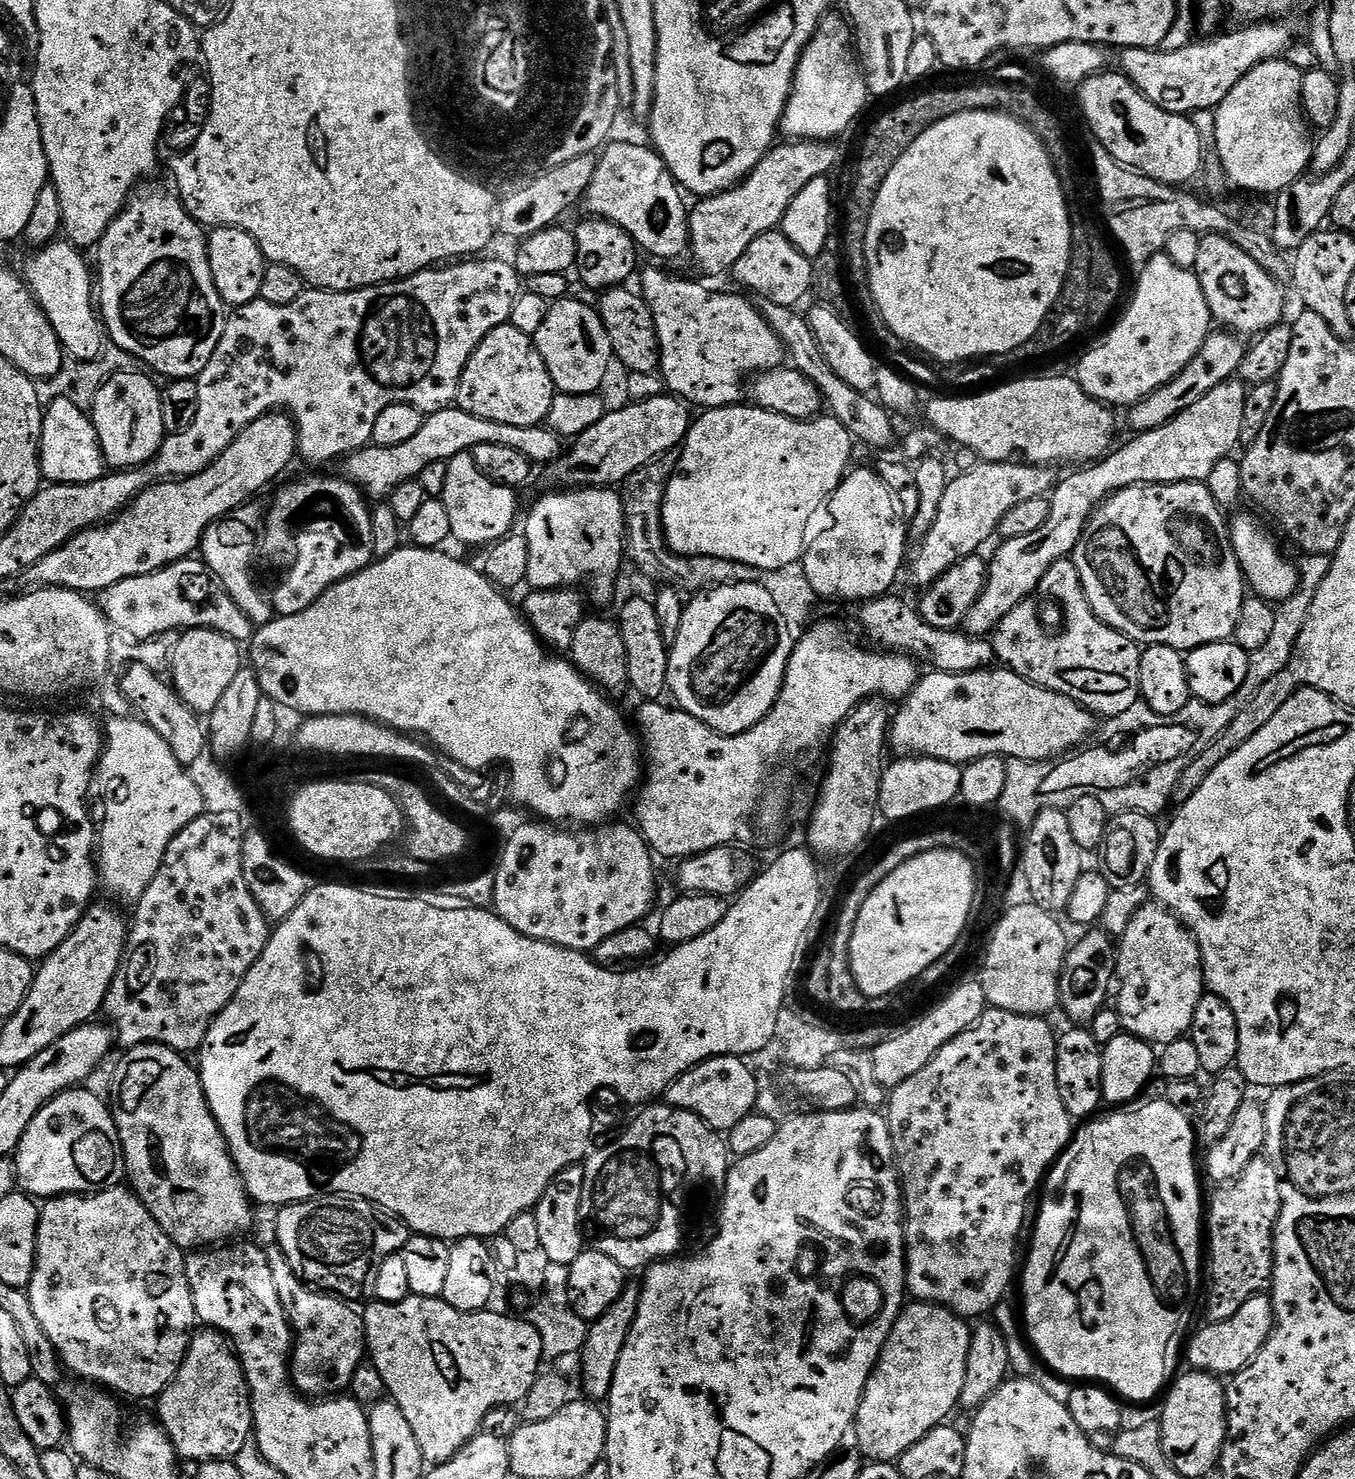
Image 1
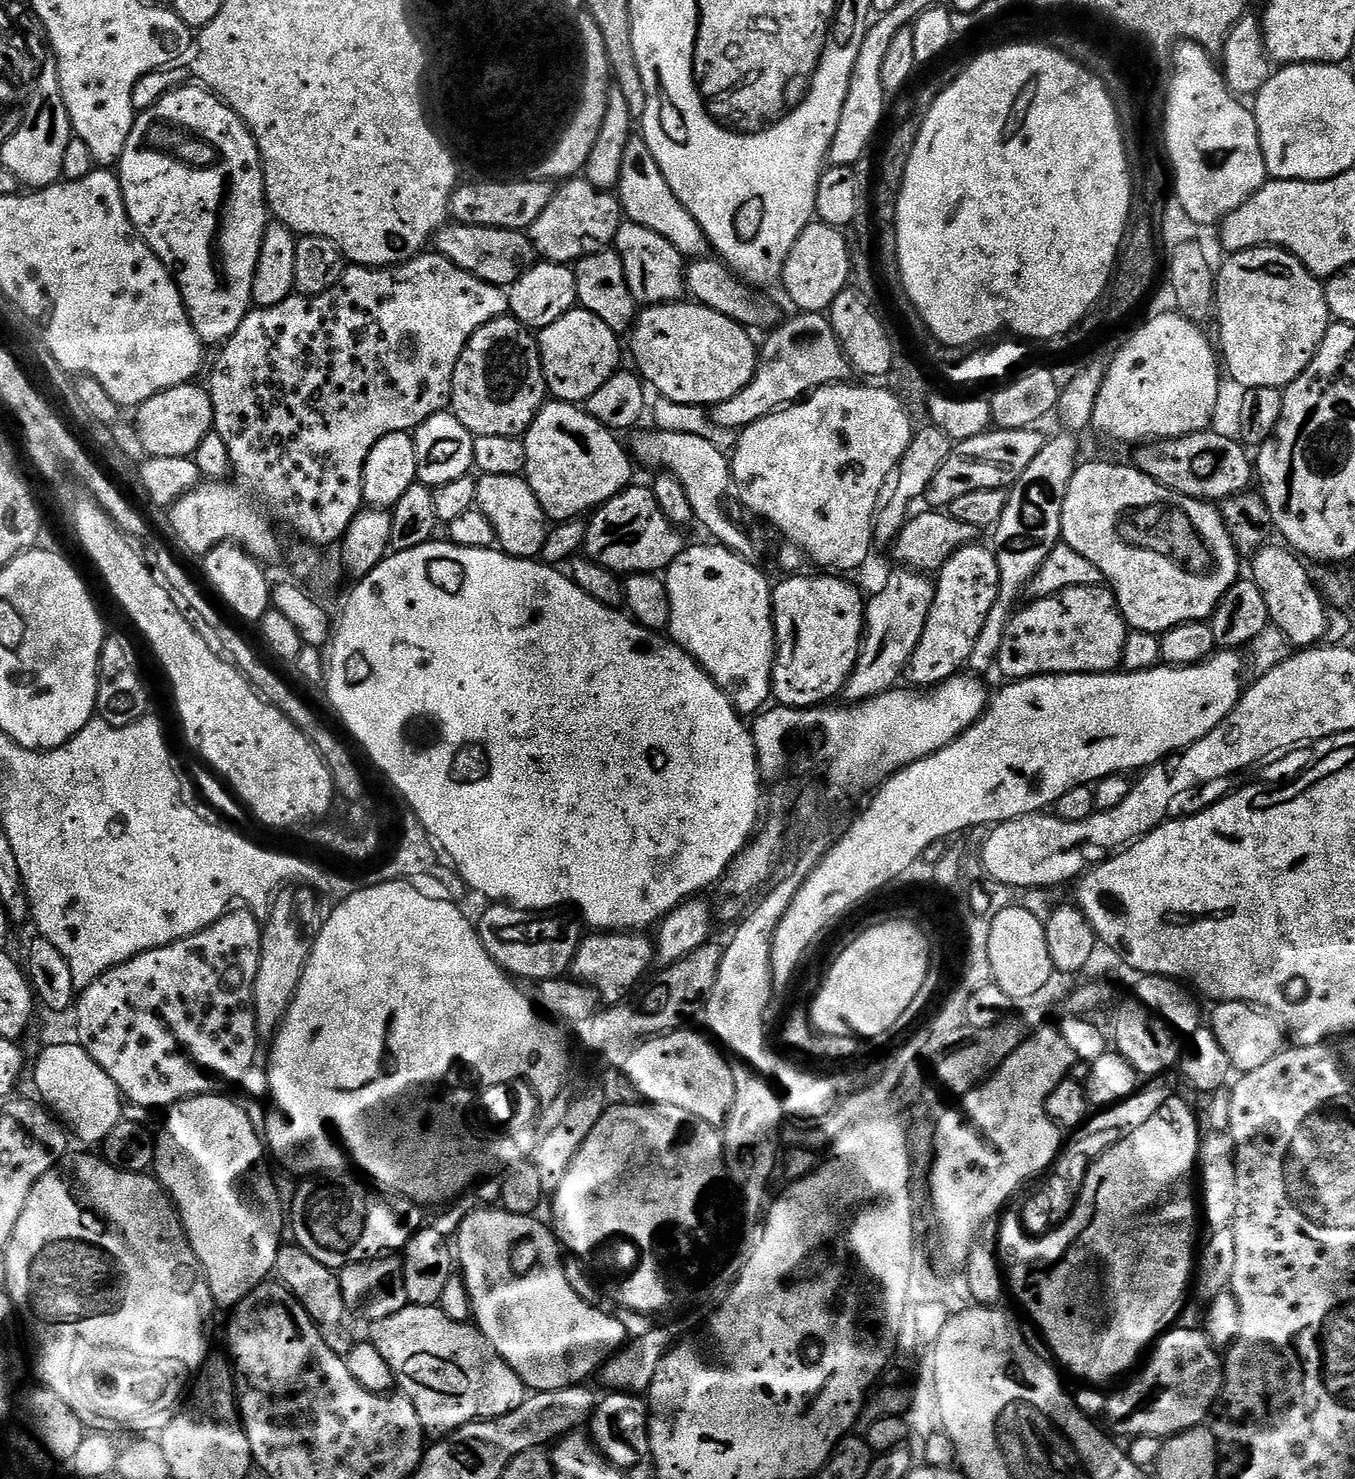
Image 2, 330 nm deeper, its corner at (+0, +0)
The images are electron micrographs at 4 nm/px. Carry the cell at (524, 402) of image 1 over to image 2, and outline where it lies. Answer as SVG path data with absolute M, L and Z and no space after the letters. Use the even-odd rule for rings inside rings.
M511 314L486 322L486 326L482 326L472 335L458 358L458 366L454 366L450 405L452 415L458 418L458 422L462 422L462 426L466 426L466 430L471 432L473 437L482 434L523 437L545 403L544 367L540 361L537 337Z

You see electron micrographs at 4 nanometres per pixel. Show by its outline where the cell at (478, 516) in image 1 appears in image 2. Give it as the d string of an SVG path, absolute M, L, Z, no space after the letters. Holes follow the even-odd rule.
M523 475L480 476L476 481L476 507L496 532L496 544L509 556L536 558L543 553L550 524Z

